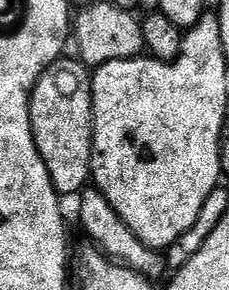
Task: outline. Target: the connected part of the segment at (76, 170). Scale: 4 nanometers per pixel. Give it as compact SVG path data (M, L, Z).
M64 56L54 62L39 77L37 84L31 89L31 131L37 144L37 152L41 160L45 160L45 168L49 172L49 180L60 196L78 195L88 189L91 182L91 153L93 152L93 136L95 135L95 117L93 116L93 100L91 99L92 71L74 57Z

